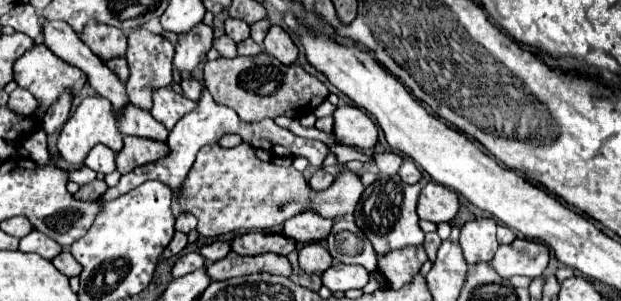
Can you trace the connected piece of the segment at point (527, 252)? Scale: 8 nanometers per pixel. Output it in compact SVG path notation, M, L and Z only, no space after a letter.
M514 239L512 245L498 247L490 265L504 279L514 275L526 275L534 279L546 269L548 257L550 253L546 245L528 239Z

